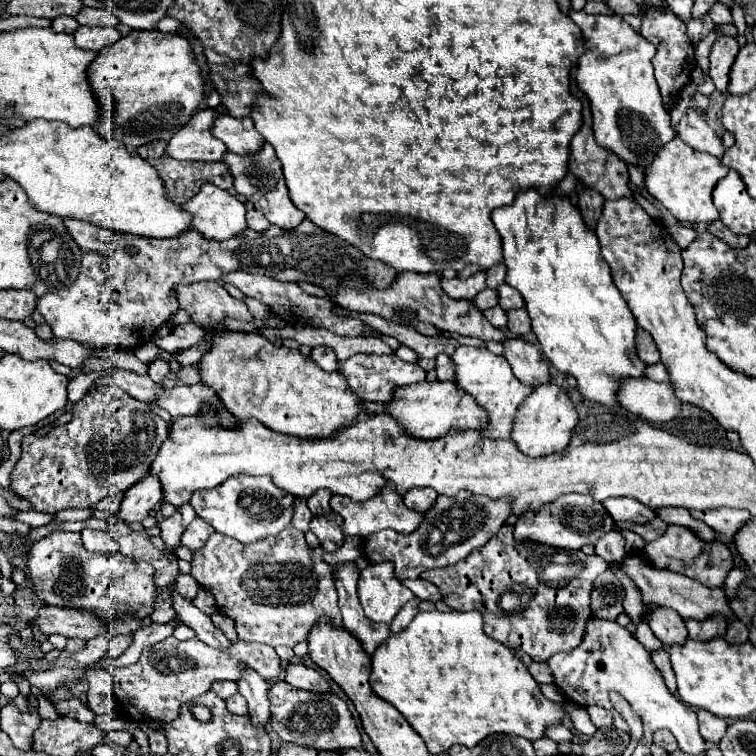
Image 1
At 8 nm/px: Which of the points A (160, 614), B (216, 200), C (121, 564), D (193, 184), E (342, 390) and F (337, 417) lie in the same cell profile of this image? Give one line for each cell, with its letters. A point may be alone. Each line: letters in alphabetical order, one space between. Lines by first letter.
A
B
C
D
E F

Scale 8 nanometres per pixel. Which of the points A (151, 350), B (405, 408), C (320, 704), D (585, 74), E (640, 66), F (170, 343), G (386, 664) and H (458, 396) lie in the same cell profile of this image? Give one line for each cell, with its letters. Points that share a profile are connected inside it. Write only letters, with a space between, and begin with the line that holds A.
A
B H
C
D E
F
G

